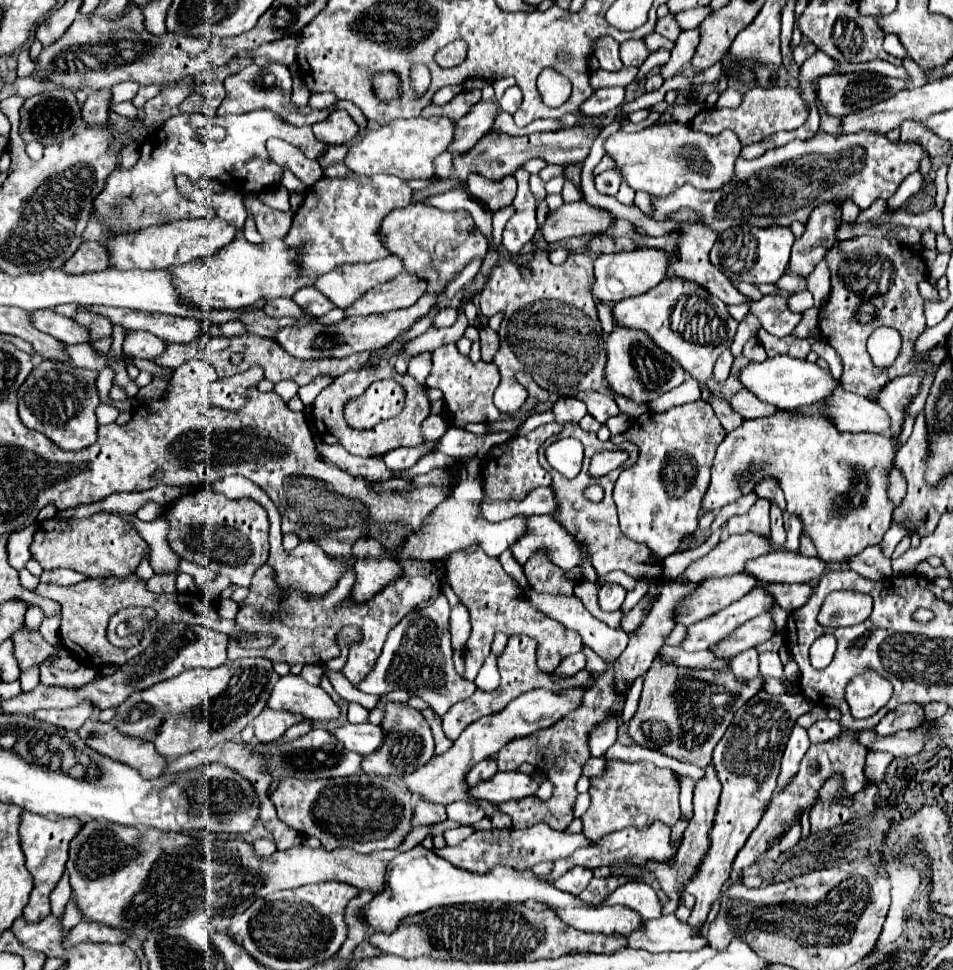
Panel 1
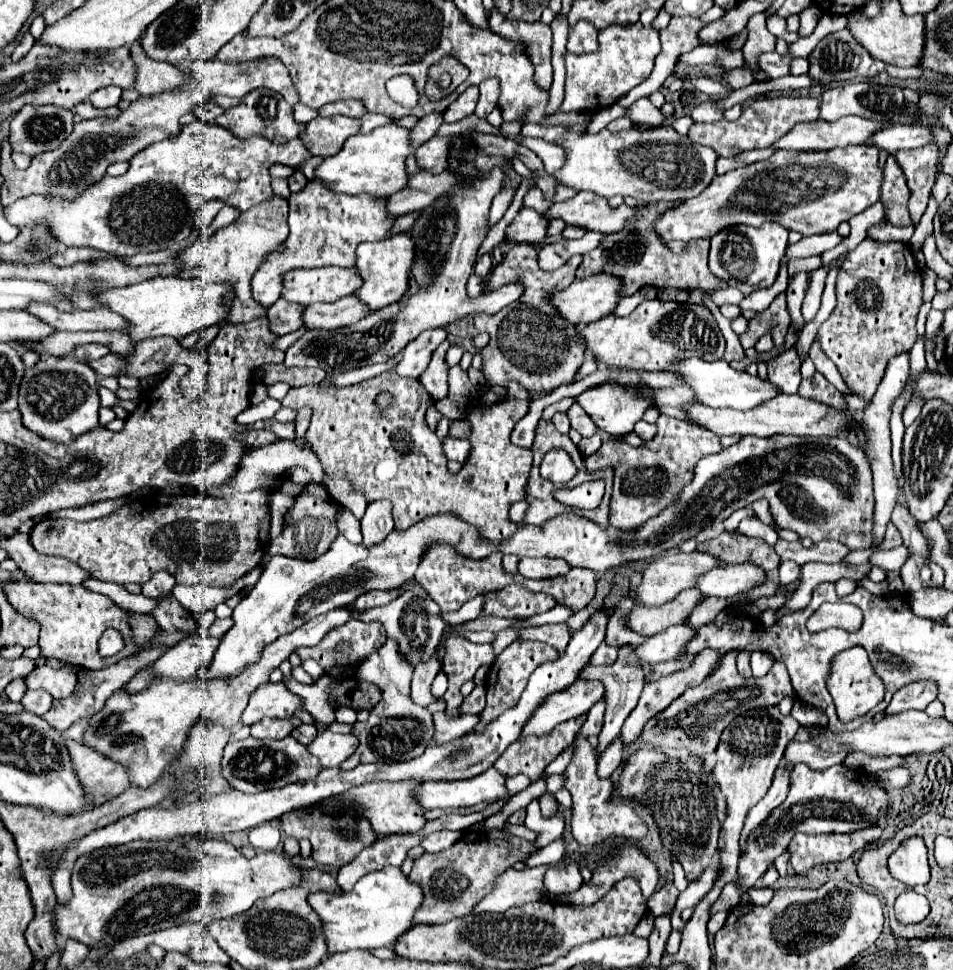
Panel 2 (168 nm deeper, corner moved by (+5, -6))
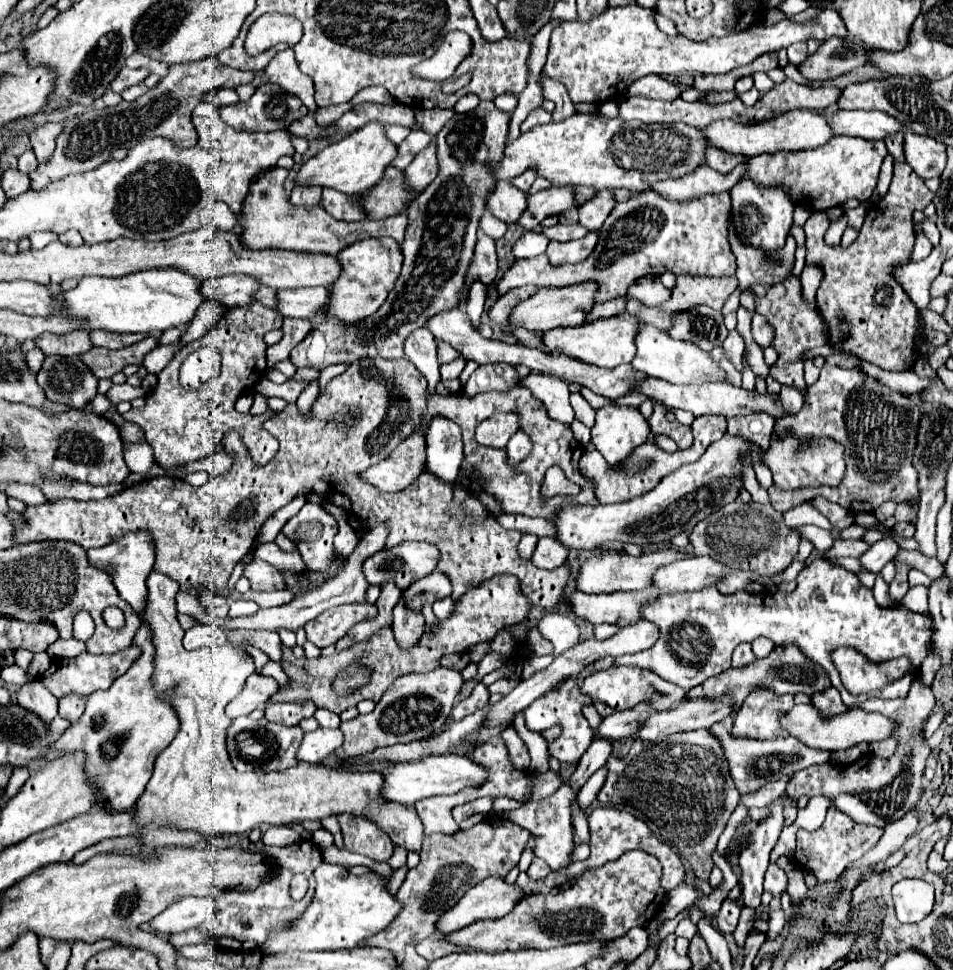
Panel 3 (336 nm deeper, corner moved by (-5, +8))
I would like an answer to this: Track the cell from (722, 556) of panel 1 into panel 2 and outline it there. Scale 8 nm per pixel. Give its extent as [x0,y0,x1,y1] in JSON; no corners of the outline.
[634,553,722,607]

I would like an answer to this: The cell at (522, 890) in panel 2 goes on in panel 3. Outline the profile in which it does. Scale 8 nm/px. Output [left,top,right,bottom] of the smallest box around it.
[438,875,524,933]

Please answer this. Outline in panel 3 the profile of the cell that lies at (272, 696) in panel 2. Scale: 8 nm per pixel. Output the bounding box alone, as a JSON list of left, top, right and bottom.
[226,673,280,719]

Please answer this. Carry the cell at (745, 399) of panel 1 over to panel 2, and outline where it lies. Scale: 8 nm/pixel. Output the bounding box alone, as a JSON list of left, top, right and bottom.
[652,387,694,419]

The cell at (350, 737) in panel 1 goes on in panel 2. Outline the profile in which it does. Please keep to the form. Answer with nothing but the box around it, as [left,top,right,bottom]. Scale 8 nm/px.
[308,731,358,767]

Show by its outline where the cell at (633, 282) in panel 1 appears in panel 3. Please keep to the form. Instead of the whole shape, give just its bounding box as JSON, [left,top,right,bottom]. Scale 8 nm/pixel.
[510,281,598,331]

